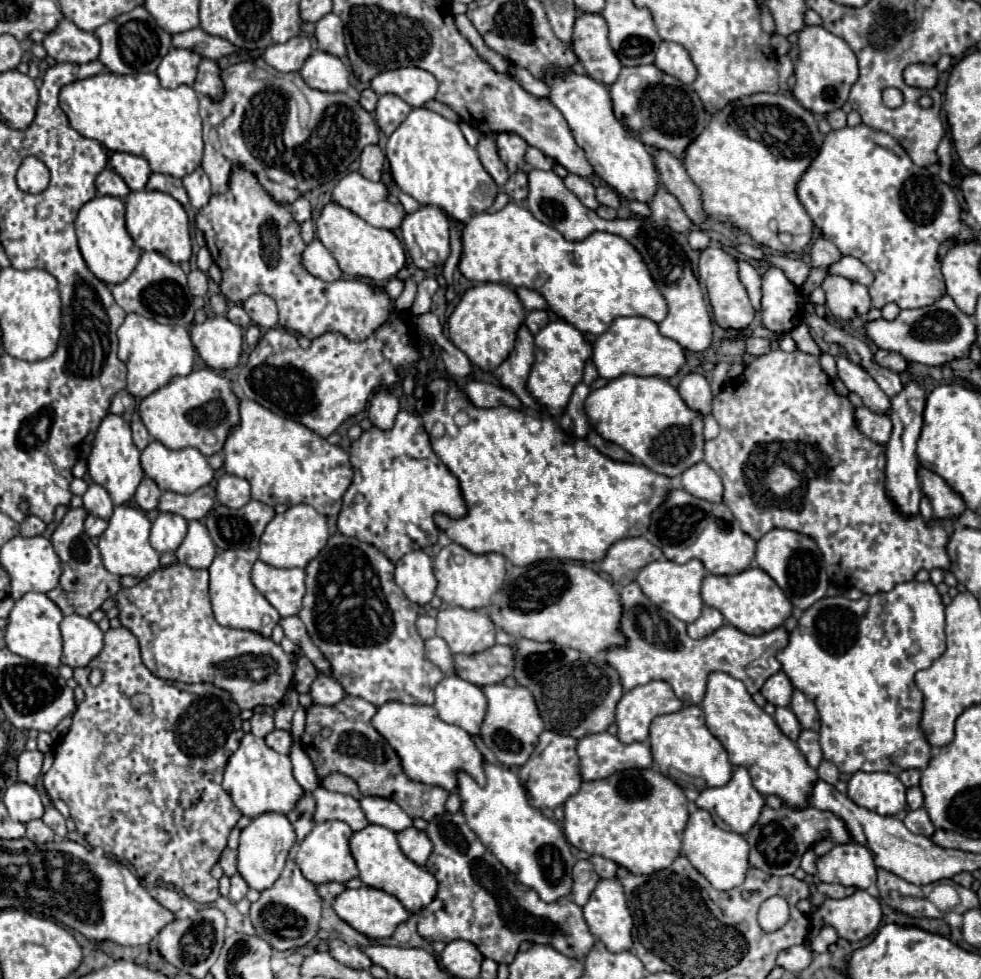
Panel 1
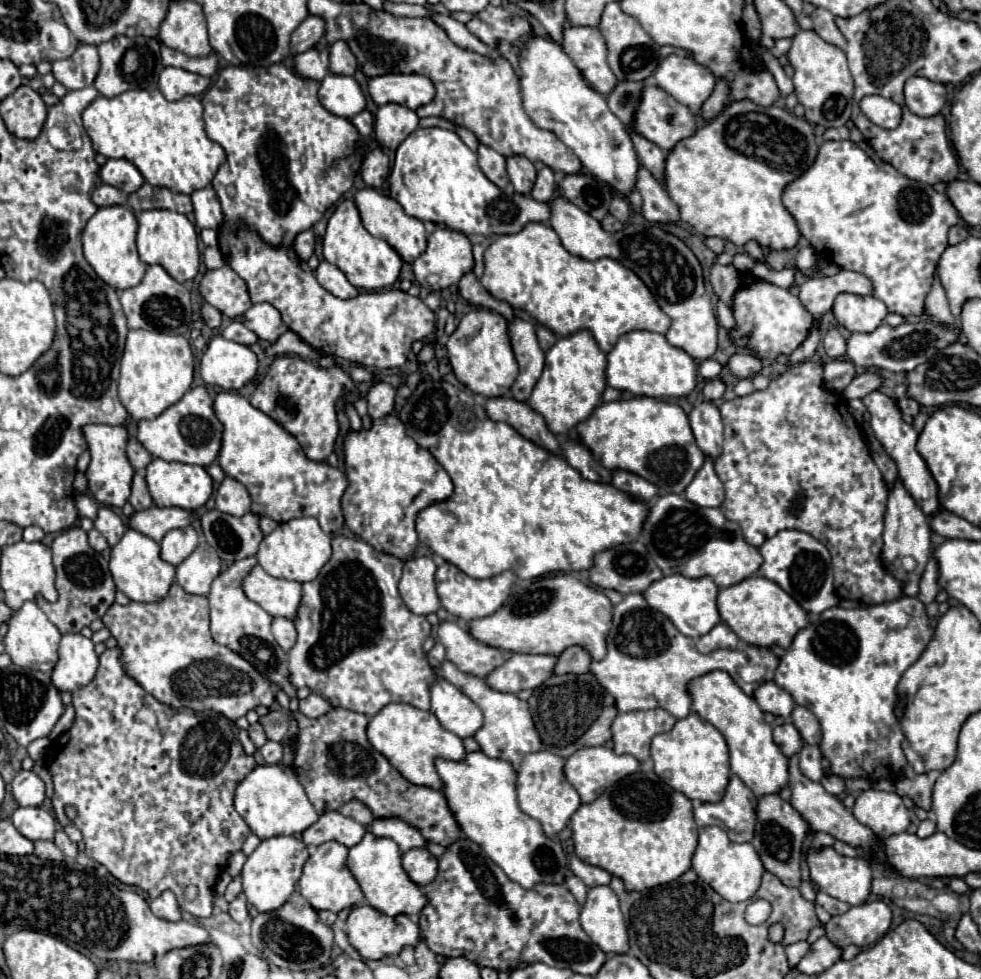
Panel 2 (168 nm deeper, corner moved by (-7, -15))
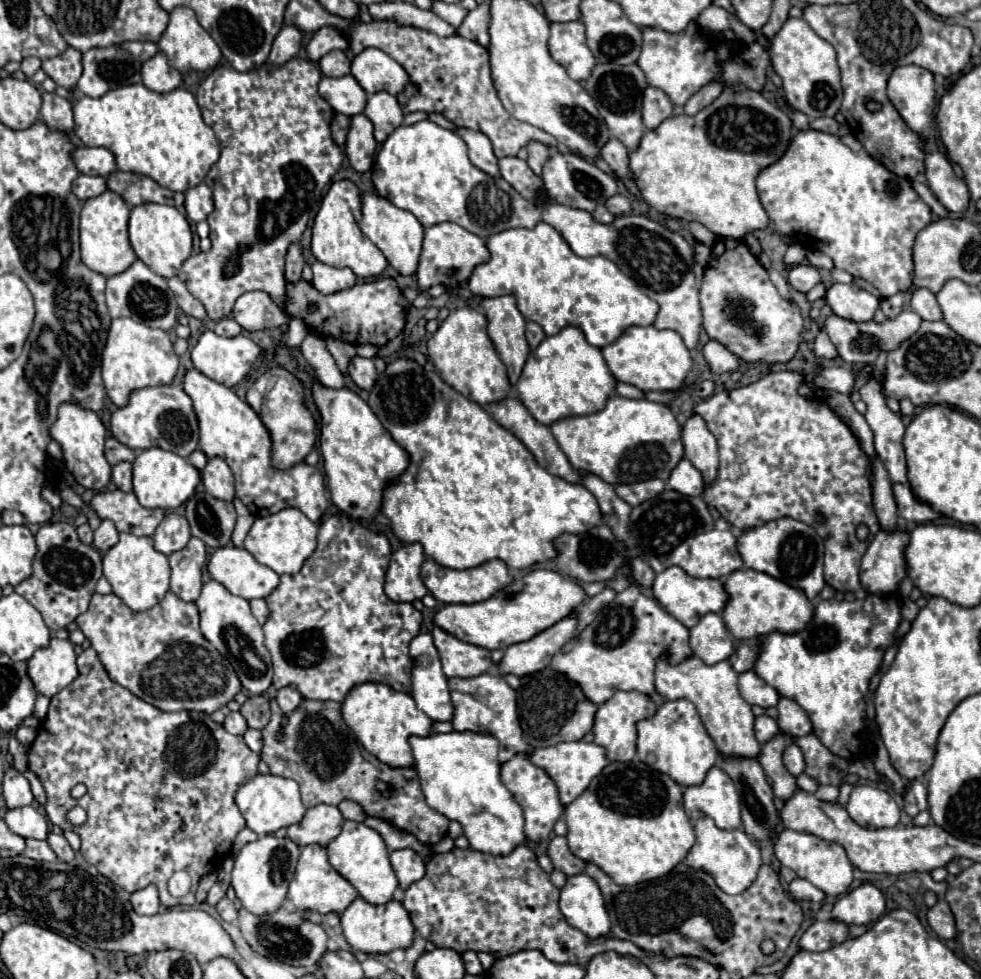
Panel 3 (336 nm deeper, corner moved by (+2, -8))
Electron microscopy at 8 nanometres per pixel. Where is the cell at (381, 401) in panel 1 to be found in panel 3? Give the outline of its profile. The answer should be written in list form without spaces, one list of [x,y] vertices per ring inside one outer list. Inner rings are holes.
[[[355,356],[355,358],[351,360],[351,364],[349,364],[349,376],[353,378],[353,382],[355,382],[361,390],[373,388],[373,384],[377,382],[377,370],[375,370],[373,360]]]

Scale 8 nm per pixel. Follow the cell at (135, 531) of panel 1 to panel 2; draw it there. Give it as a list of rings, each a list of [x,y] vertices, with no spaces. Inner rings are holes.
[[[126,529],[118,545],[112,547],[110,571],[114,577],[116,589],[122,591],[130,601],[138,601],[138,603],[156,603],[164,599],[168,595],[170,585],[176,579],[176,567],[160,559],[160,545],[154,539],[134,529]]]

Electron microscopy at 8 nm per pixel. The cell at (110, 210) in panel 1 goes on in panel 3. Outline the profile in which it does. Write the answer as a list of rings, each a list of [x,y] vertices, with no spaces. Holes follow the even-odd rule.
[[[105,190],[101,196],[85,200],[83,210],[81,210],[81,224],[79,224],[83,264],[89,266],[93,272],[99,272],[107,278],[125,272],[125,268],[129,268],[129,264],[133,264],[133,260],[137,260],[137,256],[129,244],[127,222],[129,222],[129,208],[123,202],[123,198],[117,196],[115,192]]]

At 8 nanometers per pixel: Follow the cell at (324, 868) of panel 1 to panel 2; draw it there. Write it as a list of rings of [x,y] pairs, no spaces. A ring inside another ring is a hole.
[[[328,841],[328,843],[318,845],[318,849],[306,861],[295,891],[302,897],[306,897],[308,903],[316,911],[326,909],[326,911],[338,913],[342,909],[352,909],[352,907],[364,903],[364,893],[362,893],[358,881],[354,879],[354,875],[346,867],[346,857],[348,857],[348,849],[344,845],[340,845],[338,841]]]

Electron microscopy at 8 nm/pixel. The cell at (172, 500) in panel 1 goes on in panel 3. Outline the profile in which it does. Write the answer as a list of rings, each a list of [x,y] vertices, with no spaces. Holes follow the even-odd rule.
[[[121,490],[95,494],[91,506],[101,520],[107,518],[119,532],[131,532],[135,536],[151,536],[165,516],[163,508],[143,508],[135,494],[123,494]]]

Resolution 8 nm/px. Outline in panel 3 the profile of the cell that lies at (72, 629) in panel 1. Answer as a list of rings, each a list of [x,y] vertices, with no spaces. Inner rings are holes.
[[[51,638],[47,648],[33,654],[27,672],[39,694],[55,696],[77,678],[75,644],[69,638]]]

